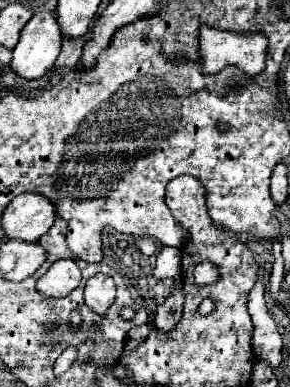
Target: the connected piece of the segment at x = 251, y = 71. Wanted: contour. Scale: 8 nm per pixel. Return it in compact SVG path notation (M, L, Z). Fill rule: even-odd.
M203 24L199 28L199 60L201 60L201 68L203 74L219 74L225 66L237 66L241 72L245 72L247 76L257 76L259 72L263 72L265 66L265 56L267 56L267 44L269 40L257 32L227 32L227 30L215 30L207 24Z

